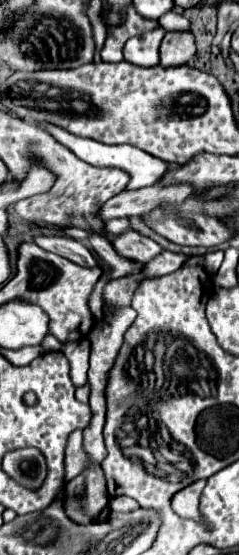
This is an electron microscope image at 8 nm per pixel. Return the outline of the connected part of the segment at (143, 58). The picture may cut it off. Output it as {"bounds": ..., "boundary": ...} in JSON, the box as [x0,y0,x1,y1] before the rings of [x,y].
{"bounds":[124,27,164,67],"boundary":[[[158,27],[150,33],[144,33],[140,37],[132,37],[126,41],[124,45],[124,59],[128,63],[134,63],[134,65],[140,65],[140,67],[154,67],[158,65],[158,47],[160,47],[160,41],[164,37],[164,29]]]}

